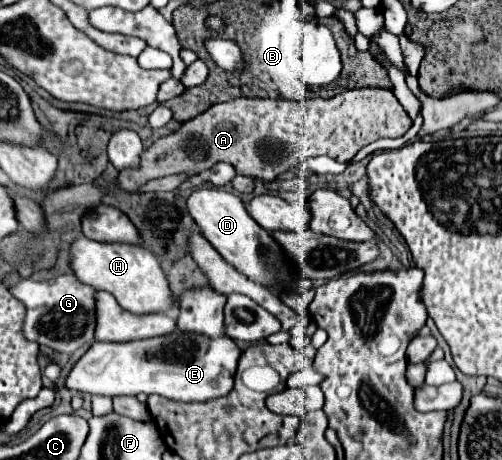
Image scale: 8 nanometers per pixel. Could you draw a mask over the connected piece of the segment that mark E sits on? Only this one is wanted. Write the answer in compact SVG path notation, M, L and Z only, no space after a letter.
M175 329L163 337L107 343L95 341L89 351L73 365L65 379L65 387L89 395L161 395L173 401L199 403L215 397L223 397L233 387L235 365L241 357L241 349L229 337L203 337L201 333L183 333Z

